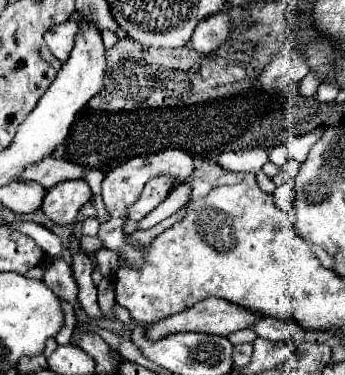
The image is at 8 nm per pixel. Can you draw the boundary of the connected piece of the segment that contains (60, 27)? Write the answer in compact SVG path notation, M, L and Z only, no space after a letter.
M67 20L65 24L55 24L53 28L49 28L45 32L45 42L51 48L51 52L55 54L55 58L59 58L61 62L65 62L71 54L71 48L75 44L75 34L77 34L77 22Z

